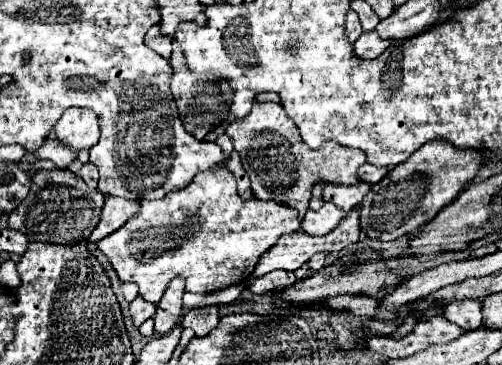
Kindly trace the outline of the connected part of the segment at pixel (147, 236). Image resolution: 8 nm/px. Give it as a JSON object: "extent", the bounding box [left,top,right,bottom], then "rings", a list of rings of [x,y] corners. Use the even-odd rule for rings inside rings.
{"extent":[98,164,300,304],"rings":[[[224,164],[196,174],[196,178],[184,186],[184,190],[174,190],[160,200],[144,200],[138,204],[140,214],[130,218],[120,230],[106,236],[98,248],[108,256],[110,264],[118,272],[118,278],[122,282],[138,284],[140,296],[152,304],[160,302],[168,282],[174,276],[184,276],[186,290],[194,294],[208,294],[244,282],[244,278],[254,272],[258,258],[272,248],[284,232],[296,232],[300,228],[298,210],[290,206],[258,198],[242,200],[236,192],[236,178]]]}

